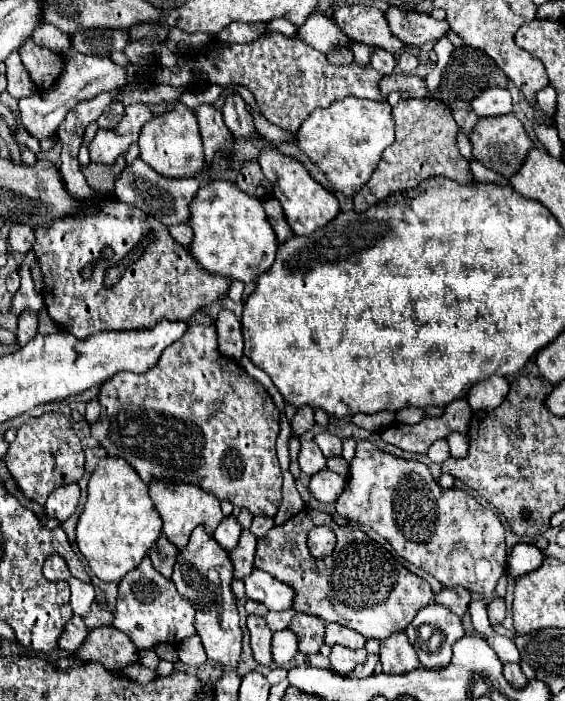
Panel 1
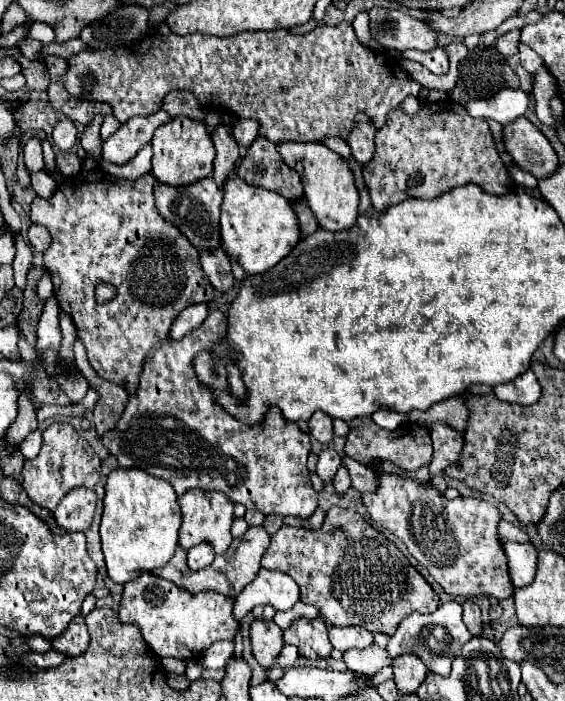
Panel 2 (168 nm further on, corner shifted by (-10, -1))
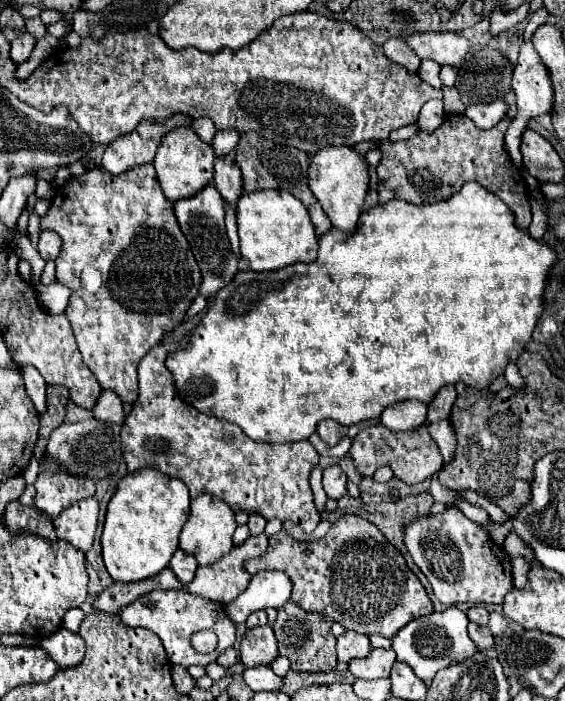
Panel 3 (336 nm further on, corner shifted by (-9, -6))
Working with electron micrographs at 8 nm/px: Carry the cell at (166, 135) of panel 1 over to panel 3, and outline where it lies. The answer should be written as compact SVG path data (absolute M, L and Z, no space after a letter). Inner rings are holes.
M175 128L163 136L153 166L157 170L157 180L165 196L171 202L177 202L181 198L195 196L195 192L205 188L213 180L213 162L215 162L215 152L211 144L201 142L191 128Z

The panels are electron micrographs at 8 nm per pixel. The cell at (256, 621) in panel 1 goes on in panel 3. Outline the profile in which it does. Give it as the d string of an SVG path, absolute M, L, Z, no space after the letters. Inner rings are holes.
M267 624L247 630L241 640L239 652L245 666L269 666L277 658L277 640L273 628Z

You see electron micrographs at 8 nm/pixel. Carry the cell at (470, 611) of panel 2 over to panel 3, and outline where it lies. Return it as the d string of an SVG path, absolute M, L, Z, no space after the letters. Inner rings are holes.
M469 624L469 636L475 642L475 646L483 652L489 650L495 644L495 638L489 630L489 626L477 626L477 624Z

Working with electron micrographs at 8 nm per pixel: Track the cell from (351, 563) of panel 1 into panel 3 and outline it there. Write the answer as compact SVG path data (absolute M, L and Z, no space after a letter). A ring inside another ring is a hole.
M353 514L341 516L339 522L331 526L325 538L313 540L313 542L295 542L285 530L281 530L269 538L269 550L259 558L247 560L243 568L251 576L255 576L261 570L285 572L293 582L293 600L303 610L331 616L335 622L343 624L347 630L353 630L365 636L379 634L385 638L393 638L393 634L397 634L407 622L433 612L433 602L429 600L419 578L409 570L401 552L381 534L381 530L375 524Z

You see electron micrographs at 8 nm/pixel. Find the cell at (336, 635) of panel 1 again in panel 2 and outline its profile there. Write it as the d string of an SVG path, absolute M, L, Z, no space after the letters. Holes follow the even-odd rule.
M350 625L350 627L330 627L328 629L330 641L334 645L334 649L338 651L346 651L346 649L364 649L368 645L372 645L374 635L364 629L362 625Z

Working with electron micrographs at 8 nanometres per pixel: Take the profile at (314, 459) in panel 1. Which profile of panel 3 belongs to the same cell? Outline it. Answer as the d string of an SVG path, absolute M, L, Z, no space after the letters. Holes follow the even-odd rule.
M329 466L323 470L323 488L329 498L341 500L347 496L347 476L339 466Z

